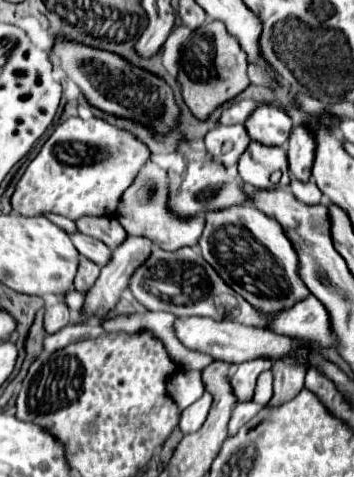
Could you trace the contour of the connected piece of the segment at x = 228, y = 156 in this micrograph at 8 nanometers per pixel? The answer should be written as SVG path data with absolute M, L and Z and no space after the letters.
M217 125L205 135L205 147L227 169L235 167L241 153L251 143L243 125Z

